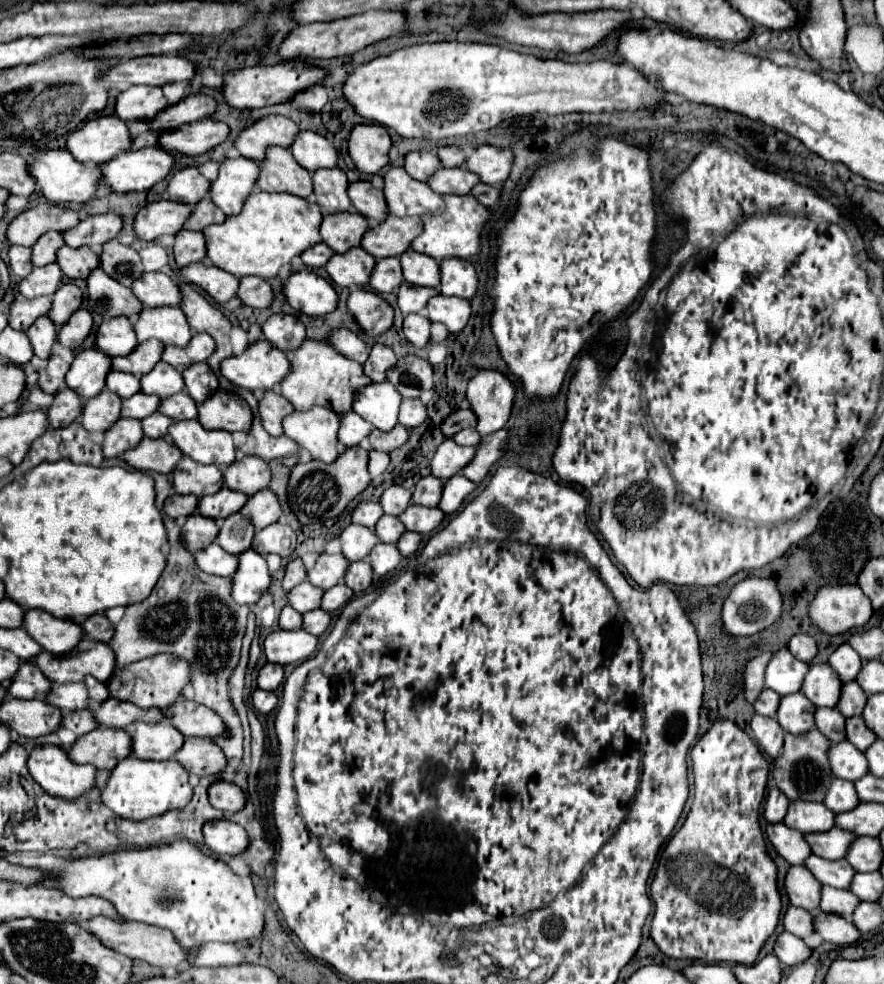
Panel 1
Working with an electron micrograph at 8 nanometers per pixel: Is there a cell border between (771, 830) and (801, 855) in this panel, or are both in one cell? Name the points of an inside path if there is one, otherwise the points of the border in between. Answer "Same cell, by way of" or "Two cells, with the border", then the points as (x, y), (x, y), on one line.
Same cell, by way of (771, 832), (780, 842)

